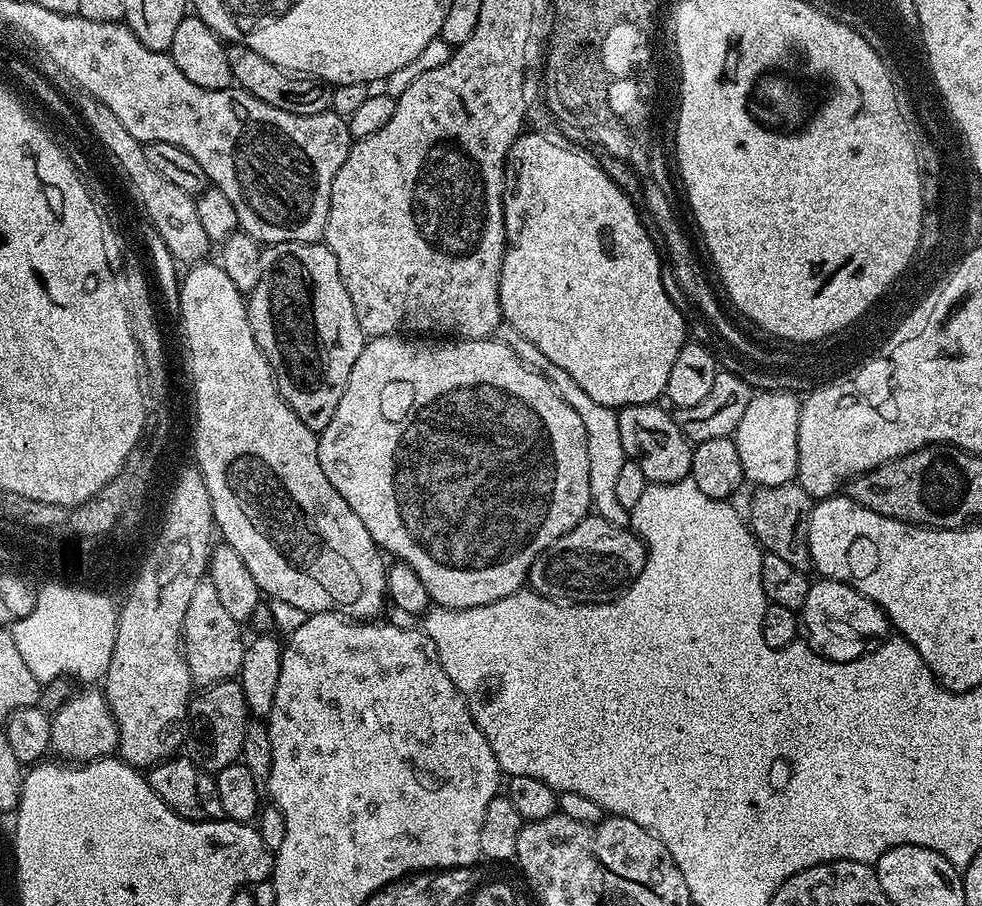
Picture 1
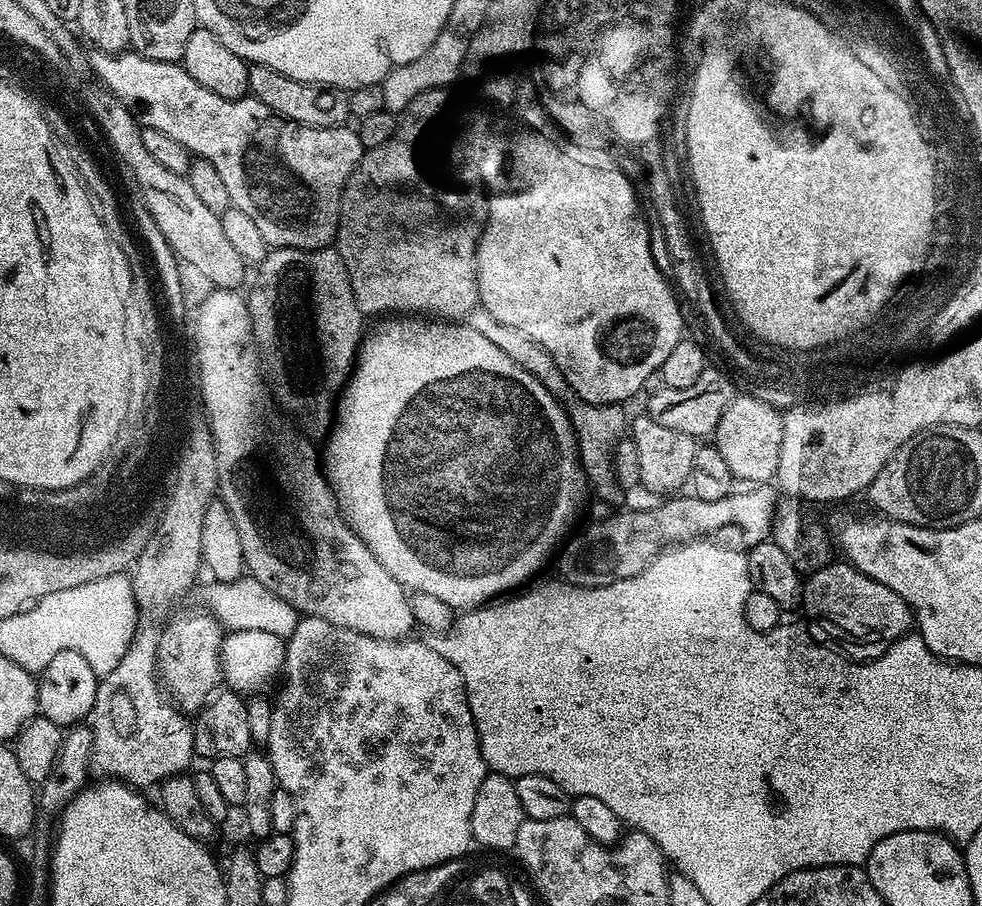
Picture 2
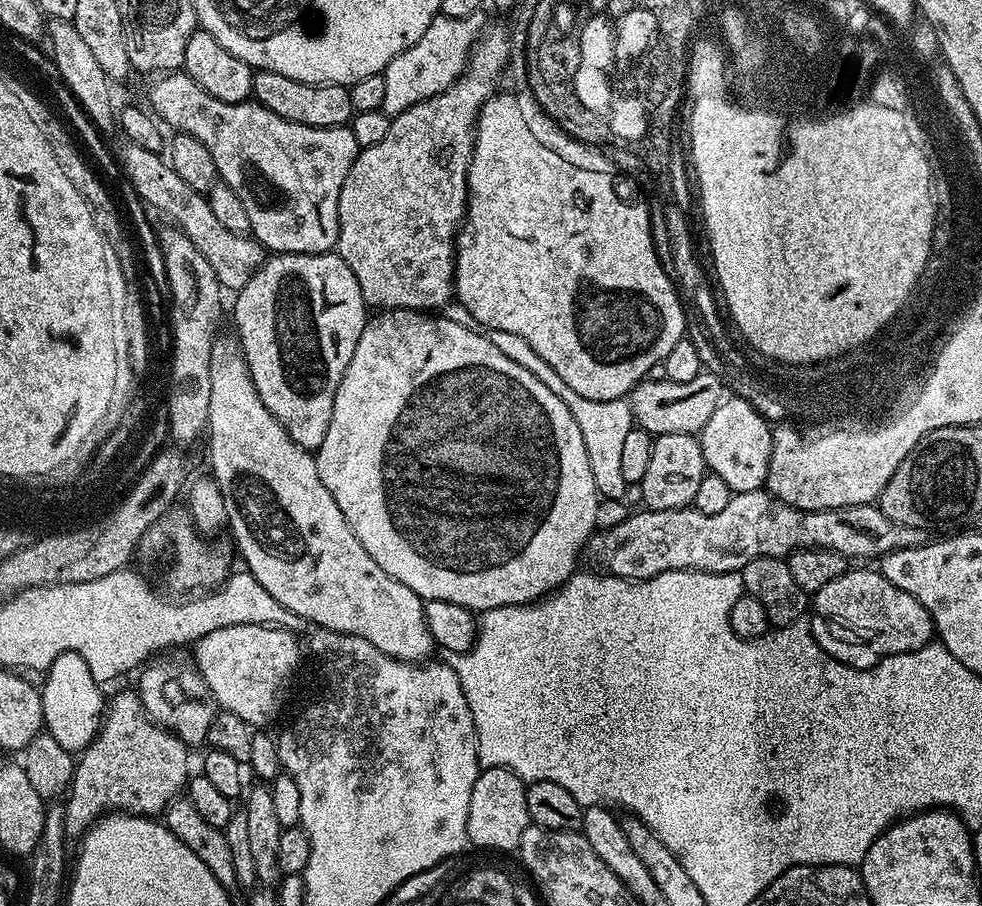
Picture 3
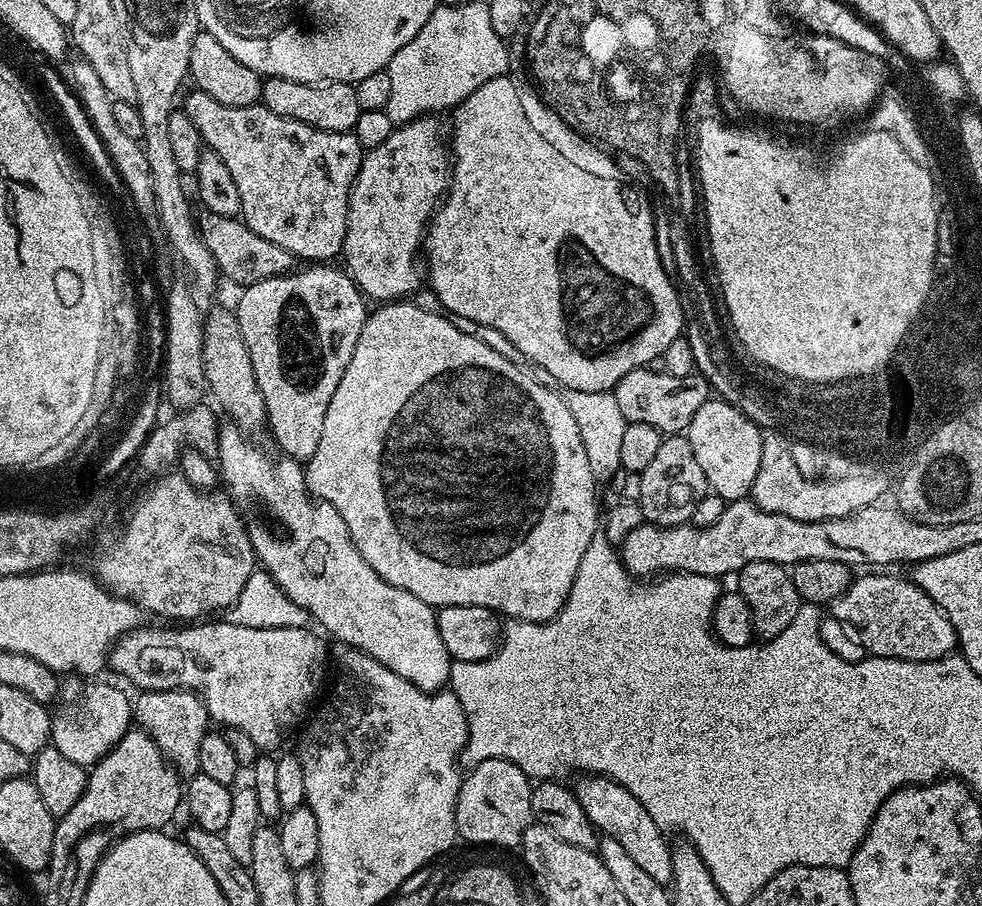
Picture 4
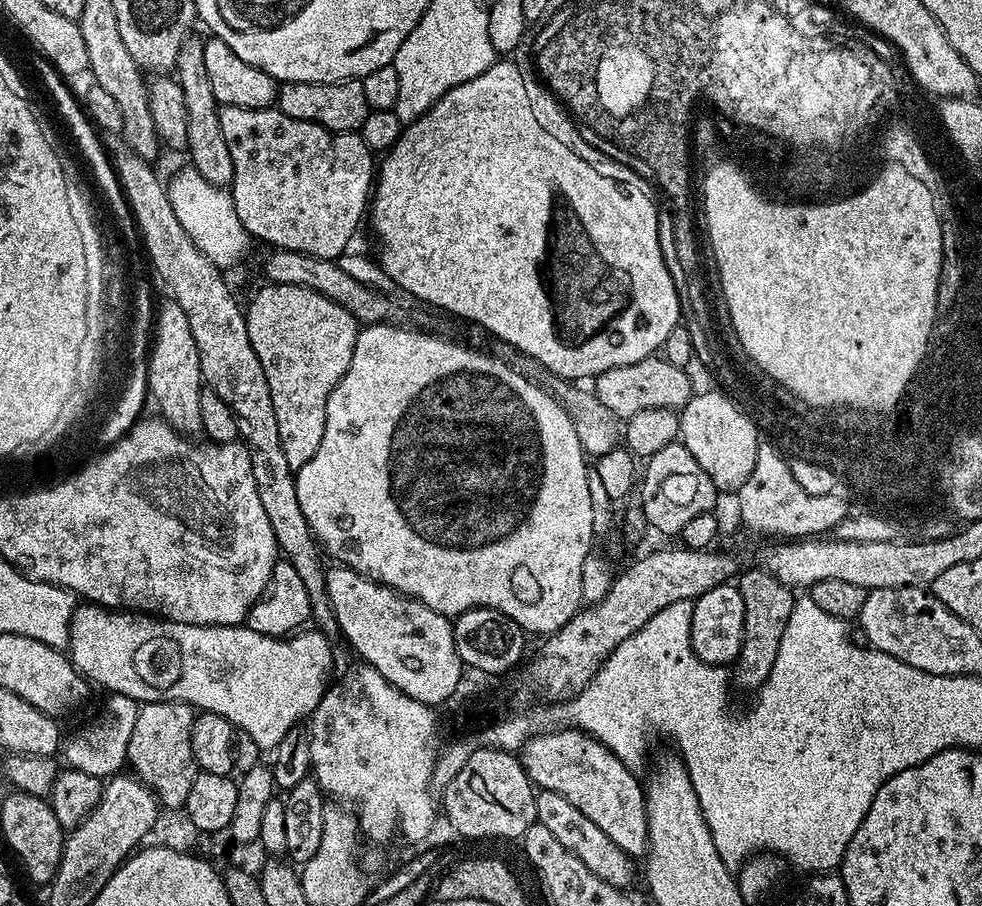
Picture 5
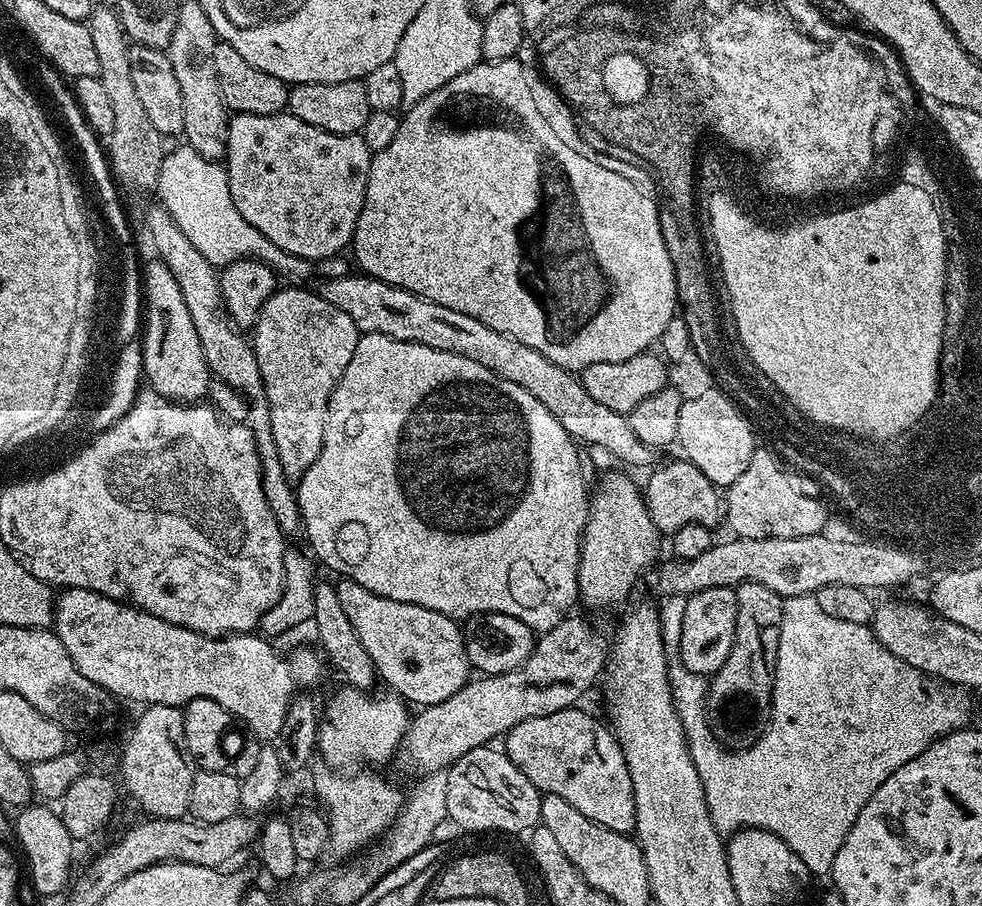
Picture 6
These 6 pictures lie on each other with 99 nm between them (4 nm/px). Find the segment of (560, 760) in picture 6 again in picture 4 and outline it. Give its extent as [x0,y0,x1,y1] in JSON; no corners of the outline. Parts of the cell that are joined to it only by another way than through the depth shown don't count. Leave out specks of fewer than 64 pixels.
[574,774,673,885]

